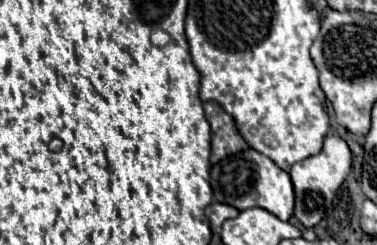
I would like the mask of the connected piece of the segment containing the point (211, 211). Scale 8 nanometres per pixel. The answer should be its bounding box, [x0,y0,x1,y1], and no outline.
[205,201,239,227]

